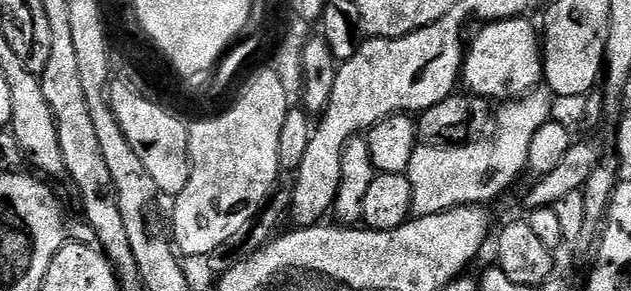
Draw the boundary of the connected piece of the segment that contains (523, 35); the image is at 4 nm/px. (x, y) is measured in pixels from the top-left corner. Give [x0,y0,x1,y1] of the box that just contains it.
[462,18,544,101]

